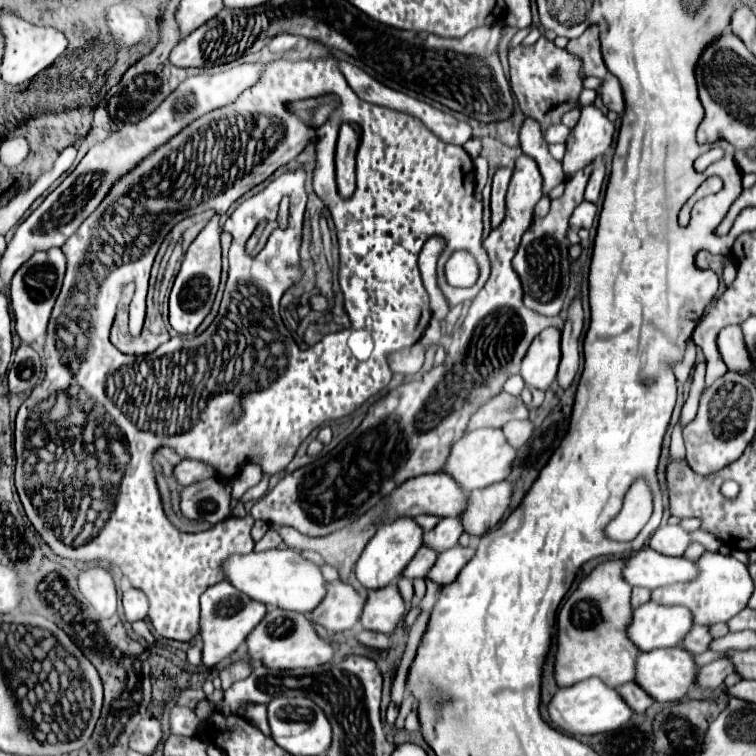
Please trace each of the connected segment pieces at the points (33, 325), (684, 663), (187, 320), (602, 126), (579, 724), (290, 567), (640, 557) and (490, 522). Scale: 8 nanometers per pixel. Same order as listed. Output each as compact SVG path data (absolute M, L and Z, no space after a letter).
M56 247L56 249L48 249L34 253L34 257L30 257L16 273L12 279L12 287L10 287L10 307L14 313L14 325L16 325L16 333L20 335L22 341L36 341L38 337L46 335L46 327L48 327L48 319L50 319L50 311L54 307L54 301L60 293L62 287L62 279L64 279L64 271L66 271L66 257L64 253Z
M670 647L670 649L654 649L648 653L642 653L636 663L636 685L640 685L648 695L652 695L654 701L660 703L672 703L680 701L688 689L694 687L698 667L694 665L694 657L684 651L682 647Z
M210 219L208 225L198 233L198 237L190 243L186 257L182 261L182 269L176 275L174 287L169 295L169 323L176 333L192 335L204 317L210 313L218 285L220 285L220 271L222 271L222 249L220 249L220 233L222 227L218 219Z
M582 107L580 121L570 131L566 141L566 157L562 159L564 175L572 177L572 173L578 173L594 159L602 157L612 143L612 135L614 125L598 107Z
M598 677L584 679L572 687L558 689L552 701L548 703L548 715L554 727L564 731L566 735L594 735L620 729L632 715L632 709L624 703L624 699L616 693L616 689L604 685Z
M270 549L262 553L252 551L248 555L228 557L228 561L222 565L222 573L228 583L266 607L310 613L326 595L326 581L318 565L302 559L302 555L292 549Z
M642 547L638 553L628 557L624 565L624 579L632 587L656 589L678 581L692 581L696 577L694 561L684 557L666 557L650 547Z
M500 481L496 485L476 489L468 495L466 513L460 515L464 525L464 533L468 535L484 535L490 527L494 527L508 509L512 497L512 485L508 481Z

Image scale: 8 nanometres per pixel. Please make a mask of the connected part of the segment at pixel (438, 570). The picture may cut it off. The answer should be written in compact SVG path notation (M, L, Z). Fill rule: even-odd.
M460 545L452 547L452 549L444 551L444 553L440 553L438 559L436 559L436 563L428 571L426 579L430 579L432 583L436 583L440 587L452 583L458 577L460 569L472 559L472 555L474 555L472 547L460 547Z

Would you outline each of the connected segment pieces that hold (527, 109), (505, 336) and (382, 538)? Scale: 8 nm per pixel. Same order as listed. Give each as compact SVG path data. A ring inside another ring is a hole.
M540 37L534 45L518 45L508 53L510 61L510 85L520 103L524 115L534 117L540 121L542 129L552 123L560 123L560 117L568 111L578 107L578 95L582 91L582 77L580 65L582 61L570 55L564 49L558 49L546 37ZM558 95L564 95L564 101L556 101Z
M520 155L516 159L514 175L506 193L506 217L484 239L484 249L490 257L490 277L482 287L482 291L474 297L462 327L456 333L446 335L442 339L442 345L446 349L444 365L432 367L430 371L422 373L420 379L406 381L400 387L392 389L384 403L392 401L394 407L380 411L370 427L362 427L354 431L342 443L338 443L328 455L322 455L314 463L282 477L272 491L268 491L262 499L256 501L256 505L252 507L254 519L266 521L270 525L294 527L296 531L308 537L324 537L338 529L350 527L358 517L362 517L368 509L372 509L380 499L384 499L392 489L402 485L406 479L440 471L440 467L444 465L450 453L452 443L464 435L472 413L476 413L482 401L500 393L510 375L516 375L520 371L520 361L526 355L532 339L546 327L562 329L564 325L560 317L542 317L522 305L522 285L520 279L516 277L516 271L510 265L524 231L532 223L534 205L540 201L540 197L542 197L542 175L538 171L538 165L532 157Z
M400 517L396 521L380 525L380 529L376 529L376 533L368 541L368 545L364 547L364 551L356 563L358 581L366 589L380 589L380 587L392 583L394 577L398 579L402 569L414 557L414 553L422 547L422 533L424 531L420 529L420 525L416 525L414 519L410 519L410 517Z

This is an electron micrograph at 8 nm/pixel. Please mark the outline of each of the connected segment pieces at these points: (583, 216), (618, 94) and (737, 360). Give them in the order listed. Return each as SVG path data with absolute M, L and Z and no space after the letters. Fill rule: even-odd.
M582 201L574 209L574 213L570 217L570 227L574 227L574 229L582 229L582 227L590 229L592 223L594 223L594 217L596 217L596 205L588 203L588 201Z
M608 75L602 85L600 85L600 97L602 97L602 103L606 105L606 109L610 111L616 111L618 115L624 113L624 97L622 97L622 89L620 89L620 83L614 75Z
M730 325L722 329L722 333L718 335L718 347L730 371L738 371L744 375L750 375L754 371L752 359L748 357L748 349L744 349L744 333L738 325Z

